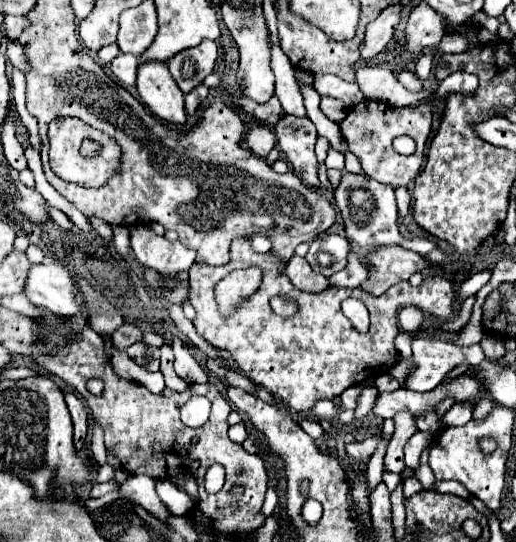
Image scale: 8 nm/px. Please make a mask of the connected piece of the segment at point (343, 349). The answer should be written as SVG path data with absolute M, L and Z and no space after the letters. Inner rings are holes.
M237 237L231 245L231 263L223 267L191 265L191 305L197 311L193 325L206 341L217 348L226 350L237 367L255 385L265 387L273 397L281 399L295 411L311 411L317 401L333 401L347 387L367 381L384 367L389 369L398 362L395 337L399 333L397 311L405 305L414 305L437 318L450 321L455 317L454 283L445 277L429 275L419 287L411 287L409 281L393 285L381 297L367 295L361 289L335 289L309 295L299 291L285 275L287 261L273 253L255 253L251 249L251 237ZM261 267L263 283L259 291L241 303L229 317L221 316L213 297L213 287L219 279L235 269ZM273 295L291 297L299 303L299 311L290 318L276 315L269 305ZM347 297L355 297L365 303L371 315L371 325L367 333L359 333L351 321L341 311L341 303ZM375 355L377 359L371 359Z

